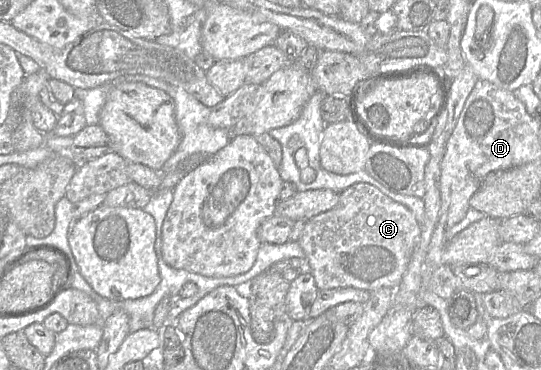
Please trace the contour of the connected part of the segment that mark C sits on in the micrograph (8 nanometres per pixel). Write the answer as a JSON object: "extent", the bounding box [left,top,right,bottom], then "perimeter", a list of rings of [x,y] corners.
{"extent":[298,183,421,291],"perimeter":[[[355,183],[339,194],[339,202],[335,207],[306,222],[298,243],[319,290],[354,287],[373,291],[381,287],[399,287],[420,235],[421,225],[406,206],[368,183]]]}

